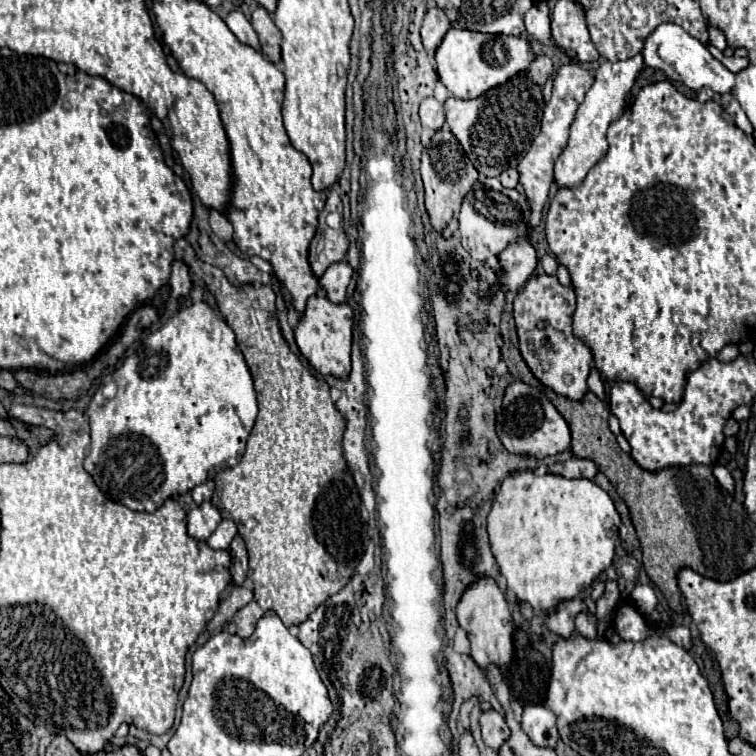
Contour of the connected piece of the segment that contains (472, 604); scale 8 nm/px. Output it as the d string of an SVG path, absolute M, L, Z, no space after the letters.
M484 575L484 577L478 577L474 583L470 583L458 601L456 617L460 627L468 633L468 639L472 645L470 649L472 659L482 669L486 669L486 665L490 663L496 663L504 671L514 653L514 621L512 621L510 607L504 599L504 593L496 585L496 581Z

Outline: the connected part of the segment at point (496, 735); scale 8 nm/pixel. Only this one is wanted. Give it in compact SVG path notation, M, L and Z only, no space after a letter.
M494 709L482 713L480 727L482 727L484 743L492 749L498 749L502 745L502 741L506 741L506 737L510 737L510 729L508 729L502 713L498 713Z

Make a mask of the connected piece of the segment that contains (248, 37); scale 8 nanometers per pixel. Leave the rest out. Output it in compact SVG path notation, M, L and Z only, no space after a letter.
M232 11L232 13L228 13L228 17L226 17L224 21L226 21L226 25L230 27L230 31L232 31L242 43L246 43L246 45L250 45L250 47L254 47L254 49L260 49L256 31L252 29L250 21L248 21L242 13Z

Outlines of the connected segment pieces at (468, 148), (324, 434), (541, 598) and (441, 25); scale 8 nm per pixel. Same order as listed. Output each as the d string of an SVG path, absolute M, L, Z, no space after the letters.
M526 73L514 77L506 85L486 91L482 97L464 101L450 97L444 103L446 123L450 125L454 137L464 147L464 153L472 161L478 173L486 177L498 177L504 169L516 167L528 153L532 139L538 135L542 121L542 89L530 81Z
M178 239L174 243L174 257L188 265L192 281L204 281L204 287L216 297L216 305L224 321L236 333L236 343L244 353L258 393L260 413L254 429L250 431L246 453L236 467L224 469L214 477L216 489L212 495L212 505L218 507L222 519L236 523L250 559L248 577L252 579L254 599L234 615L232 623L238 629L236 635L242 639L250 637L254 633L254 625L268 609L274 609L286 627L300 625L312 611L316 611L318 605L350 581L360 557L364 555L364 539L368 539L366 523L362 523L360 495L342 455L342 415L330 399L326 381L320 383L312 373L308 373L284 341L278 327L276 296L269 286L245 284L236 287L228 283L226 275L218 267L196 257L186 239Z
M522 471L506 477L500 491L494 497L492 511L488 515L488 535L492 553L506 579L506 589L516 593L518 601L526 601L542 615L550 615L562 601L570 601L580 595L592 581L610 567L619 541L620 515L610 495L590 479L566 479L560 475L534 475Z
M434 7L426 13L422 27L420 27L420 37L422 37L422 43L424 43L428 57L434 55L434 51L442 43L444 35L448 33L448 29L450 29L450 21L448 21L446 13L442 13L442 9Z

